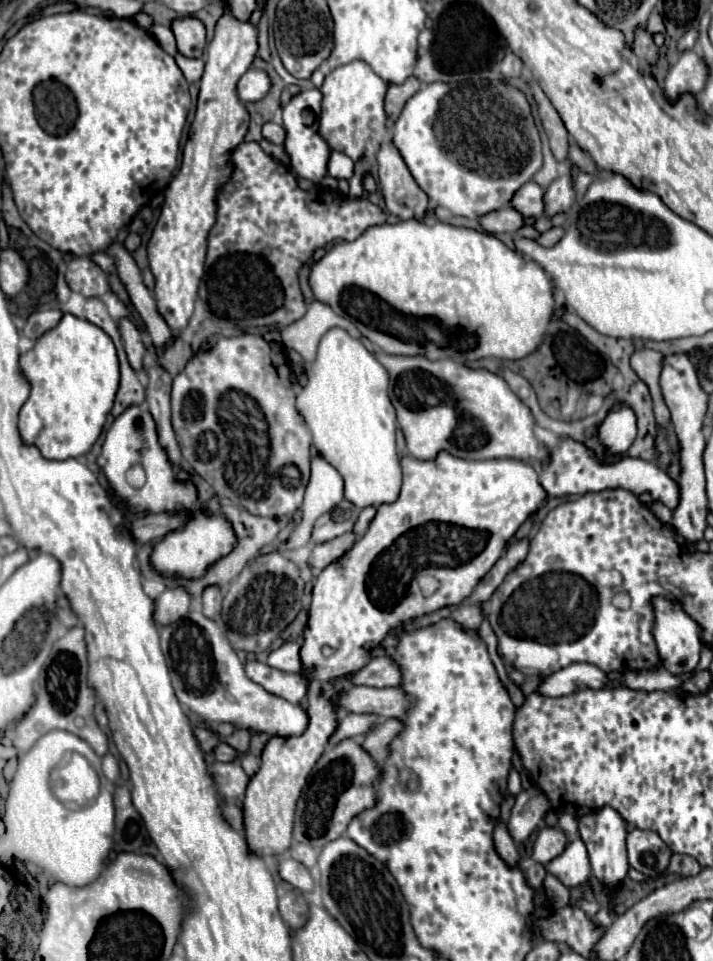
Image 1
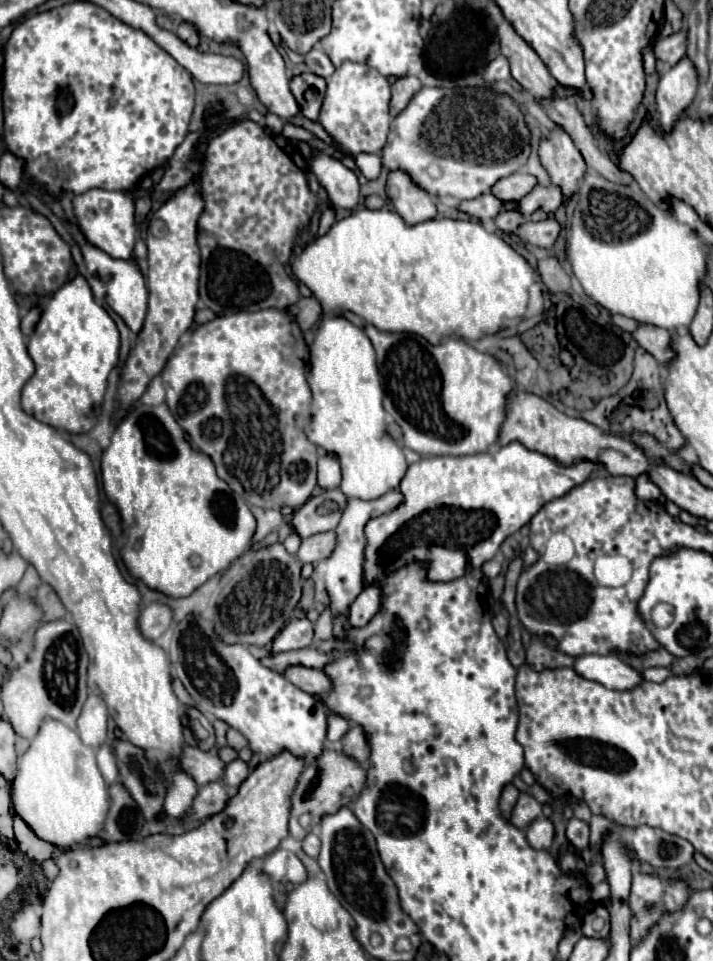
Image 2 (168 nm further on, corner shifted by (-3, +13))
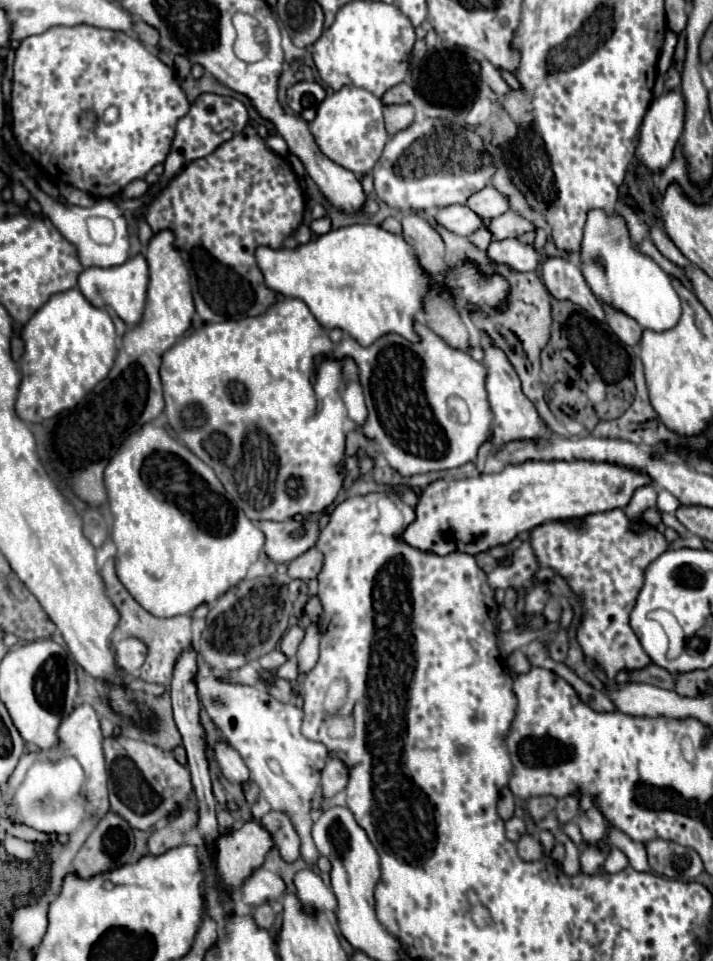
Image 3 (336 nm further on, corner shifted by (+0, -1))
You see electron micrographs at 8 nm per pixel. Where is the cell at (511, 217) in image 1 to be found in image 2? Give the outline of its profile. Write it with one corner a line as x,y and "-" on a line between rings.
485,192
473,200
463,200
459,204
459,210
467,212
473,218
485,220
485,218
495,218
501,212
501,200
497,200
491,192

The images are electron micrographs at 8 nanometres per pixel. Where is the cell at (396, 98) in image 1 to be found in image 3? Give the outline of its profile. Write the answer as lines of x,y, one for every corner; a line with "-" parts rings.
392,104
384,106
384,120
388,134
396,134
408,128
414,122
414,106
412,104

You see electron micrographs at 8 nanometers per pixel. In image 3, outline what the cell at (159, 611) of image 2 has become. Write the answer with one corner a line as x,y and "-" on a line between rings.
124,638
114,646
114,652
116,652
116,664
128,674
136,674
146,660
148,648
138,638

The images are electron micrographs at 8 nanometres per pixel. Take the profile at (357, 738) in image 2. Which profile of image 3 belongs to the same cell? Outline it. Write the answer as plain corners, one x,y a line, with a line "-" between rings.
330,758
322,770
322,798
330,800
338,792
346,788
346,780
350,778
350,770
342,764
342,758

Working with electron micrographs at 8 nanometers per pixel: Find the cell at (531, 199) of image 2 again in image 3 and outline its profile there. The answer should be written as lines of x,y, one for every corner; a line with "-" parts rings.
514,210
504,212
502,216
494,218
490,222
490,232
492,232
492,240
504,240
504,238
518,238
528,230
534,230
534,224
530,220
526,220
524,216
520,216

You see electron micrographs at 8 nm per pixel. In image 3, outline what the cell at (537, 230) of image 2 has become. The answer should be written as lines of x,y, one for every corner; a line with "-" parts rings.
518,238
498,240
488,246
488,256
500,264
508,264
514,270
526,272
536,270
536,266
542,262
542,252
534,248
532,244
524,244

